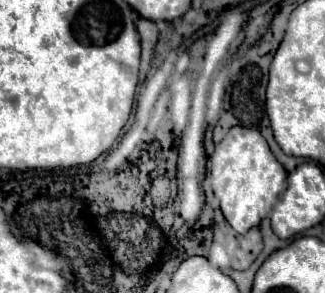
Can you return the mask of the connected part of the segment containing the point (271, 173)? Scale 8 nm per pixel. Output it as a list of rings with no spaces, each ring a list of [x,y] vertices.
[[[249,127],[229,129],[225,139],[215,147],[215,153],[209,161],[213,193],[221,201],[221,211],[225,219],[237,233],[247,233],[251,227],[257,227],[271,213],[273,205],[279,203],[281,195],[287,189],[289,173],[293,171],[285,171],[285,167],[275,159],[265,137],[257,129]]]

